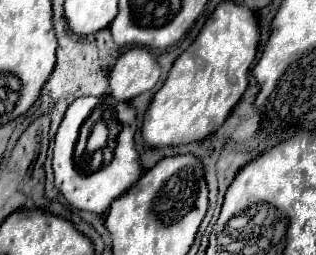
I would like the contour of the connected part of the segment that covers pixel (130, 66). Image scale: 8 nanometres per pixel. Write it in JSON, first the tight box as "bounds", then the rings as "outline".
{"bounds":[109,48,161,100],"outline":[[[131,48],[119,56],[111,70],[109,88],[115,100],[133,100],[135,96],[153,90],[161,78],[161,68],[155,56],[145,48]]]}

